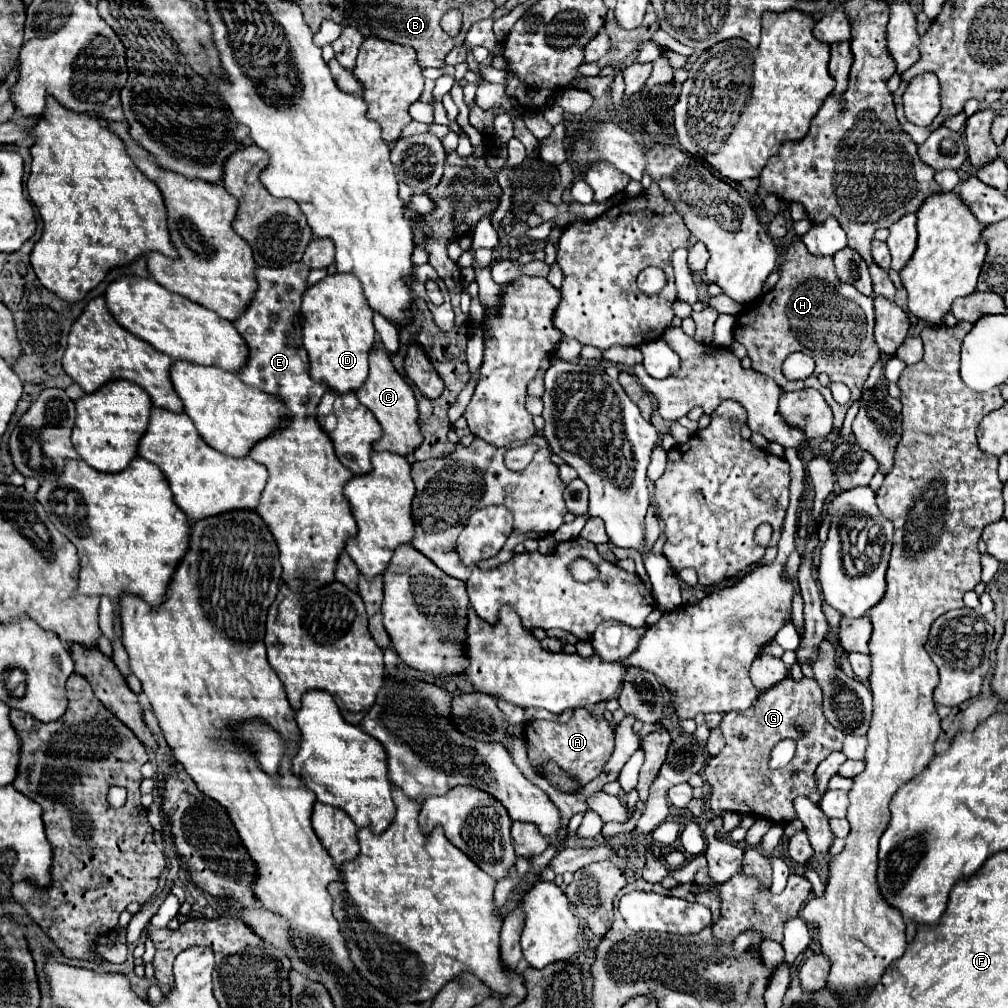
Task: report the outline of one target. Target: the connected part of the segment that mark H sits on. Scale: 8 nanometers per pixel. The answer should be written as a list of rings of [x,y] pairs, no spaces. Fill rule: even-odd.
[[[802,240],[788,246],[784,256],[784,274],[776,288],[758,300],[744,304],[744,310],[736,318],[734,340],[746,346],[752,360],[752,368],[776,380],[784,392],[816,388],[834,412],[834,428],[840,430],[844,416],[852,402],[860,396],[860,390],[880,358],[874,342],[874,304],[870,296],[864,296],[854,286],[842,282],[836,276],[832,256],[814,256],[806,250]],[[792,352],[804,352],[816,360],[816,370],[806,380],[790,382],[782,374],[782,362]],[[828,374],[832,382],[844,382],[852,398],[846,404],[834,402],[830,388],[822,386],[818,376]]]

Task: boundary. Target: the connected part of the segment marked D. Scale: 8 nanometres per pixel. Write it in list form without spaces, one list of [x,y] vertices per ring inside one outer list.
[[[334,274],[320,280],[302,296],[304,348],[308,352],[308,370],[316,382],[324,382],[338,394],[356,392],[368,378],[368,352],[374,346],[372,308],[362,292],[358,278]]]

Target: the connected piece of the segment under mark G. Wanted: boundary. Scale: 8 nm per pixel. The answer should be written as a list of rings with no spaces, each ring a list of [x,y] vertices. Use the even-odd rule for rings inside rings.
[[[786,678],[780,686],[768,690],[768,694],[760,694],[758,700],[744,712],[728,712],[722,718],[720,730],[726,738],[726,748],[710,758],[704,776],[712,788],[710,804],[714,814],[722,816],[722,812],[738,812],[748,816],[760,816],[776,824],[788,824],[796,820],[794,798],[806,796],[814,804],[822,800],[818,792],[814,772],[816,766],[834,750],[842,750],[844,732],[836,730],[822,712],[822,690],[816,680],[804,678],[800,682]],[[796,726],[802,726],[806,734],[798,734]],[[792,738],[798,744],[796,758],[786,764],[786,768],[770,770],[770,750],[780,742]],[[764,778],[770,778],[770,786],[764,784]]]

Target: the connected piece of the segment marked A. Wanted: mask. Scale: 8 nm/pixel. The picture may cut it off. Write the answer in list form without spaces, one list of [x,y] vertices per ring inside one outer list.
[[[578,708],[574,710],[568,722],[546,722],[538,720],[525,725],[526,744],[528,744],[528,758],[536,766],[540,762],[554,762],[560,768],[568,768],[582,786],[592,782],[600,772],[606,760],[614,750],[614,732],[604,718],[594,718],[588,710]]]

